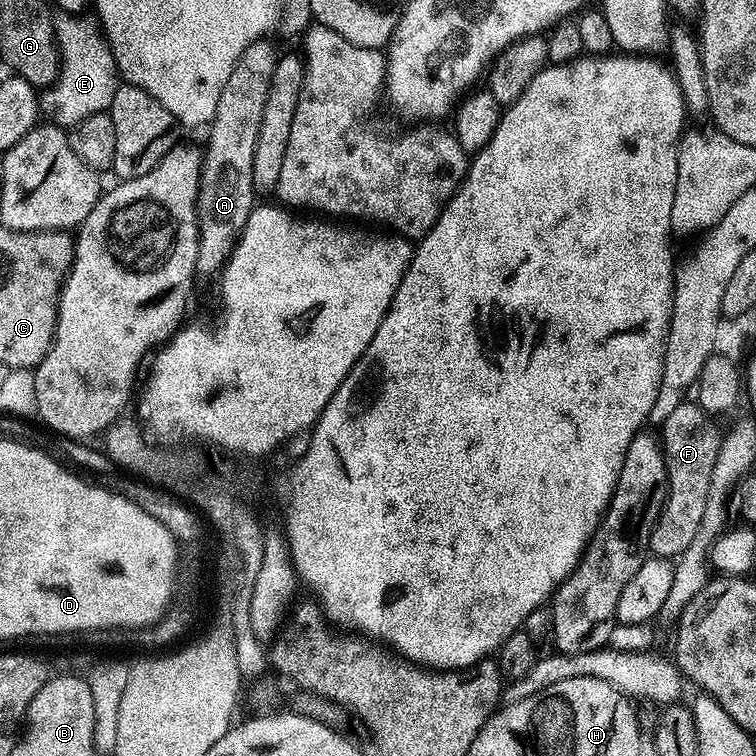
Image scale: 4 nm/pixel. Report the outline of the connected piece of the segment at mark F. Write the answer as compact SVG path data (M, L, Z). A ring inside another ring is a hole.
M685 402L678 406L678 410L674 410L674 414L670 414L670 418L666 418L666 422L659 429L658 439L664 449L668 475L668 496L648 539L648 547L653 556L678 558L688 549L690 542L694 542L702 526L702 514L706 514L706 498L710 494L710 474L714 474L714 458L718 458L722 439L721 431L716 430L715 424L717 423L713 417L705 414L699 404Z

